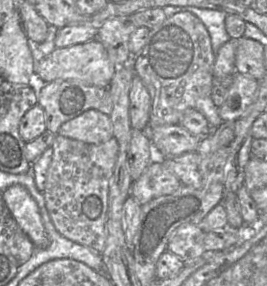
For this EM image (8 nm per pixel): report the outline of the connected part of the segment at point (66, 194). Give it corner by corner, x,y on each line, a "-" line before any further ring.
56,134
50,148
53,155
42,192
50,218
62,236
101,254
106,244
109,182
118,142
113,137
102,144
88,144

